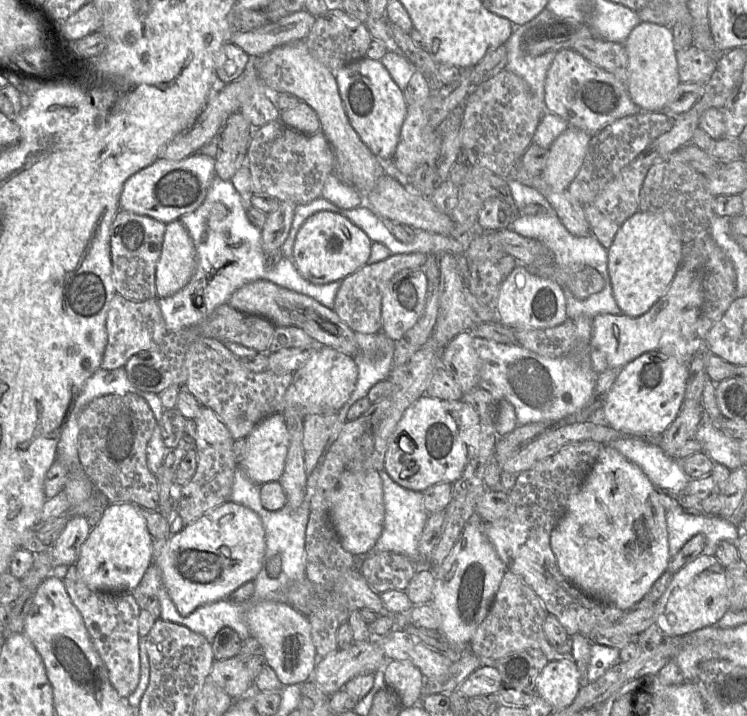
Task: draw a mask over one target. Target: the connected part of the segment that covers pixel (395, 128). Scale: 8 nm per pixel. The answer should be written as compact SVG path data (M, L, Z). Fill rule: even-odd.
M364 57L335 72L339 94L351 126L381 161L392 161L407 114L403 91L381 61Z

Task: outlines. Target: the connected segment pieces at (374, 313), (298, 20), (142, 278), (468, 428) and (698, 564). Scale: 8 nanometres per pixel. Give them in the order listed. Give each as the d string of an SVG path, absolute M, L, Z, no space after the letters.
M413 252L391 255L387 259L366 264L352 275L344 278L336 293L333 310L339 318L354 332L376 334L382 329L382 297L390 279L404 269L422 269L427 259L426 254Z
M306 10L288 14L276 22L249 31L233 31L230 42L250 57L261 57L276 47L305 41L316 17Z
M120 209L111 225L110 247L115 291L130 301L156 298L156 266L162 252L166 224L150 216Z
M423 395L405 410L390 436L385 471L394 482L413 491L438 483L453 484L466 466L469 447L478 441L480 427L479 415L462 399L448 401Z
M701 554L677 571L655 603L655 625L669 636L685 636L715 625L730 609L729 574L715 555Z

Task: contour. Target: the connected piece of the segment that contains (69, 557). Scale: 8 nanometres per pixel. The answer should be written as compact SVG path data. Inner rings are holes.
M72 517L51 548L54 566L75 564L90 531L86 517Z

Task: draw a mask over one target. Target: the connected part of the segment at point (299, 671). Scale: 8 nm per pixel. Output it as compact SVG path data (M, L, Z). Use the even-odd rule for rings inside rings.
M261 600L248 610L246 621L250 635L261 644L266 663L275 671L283 686L301 684L311 679L318 657L311 638L311 625L304 614L285 602Z

